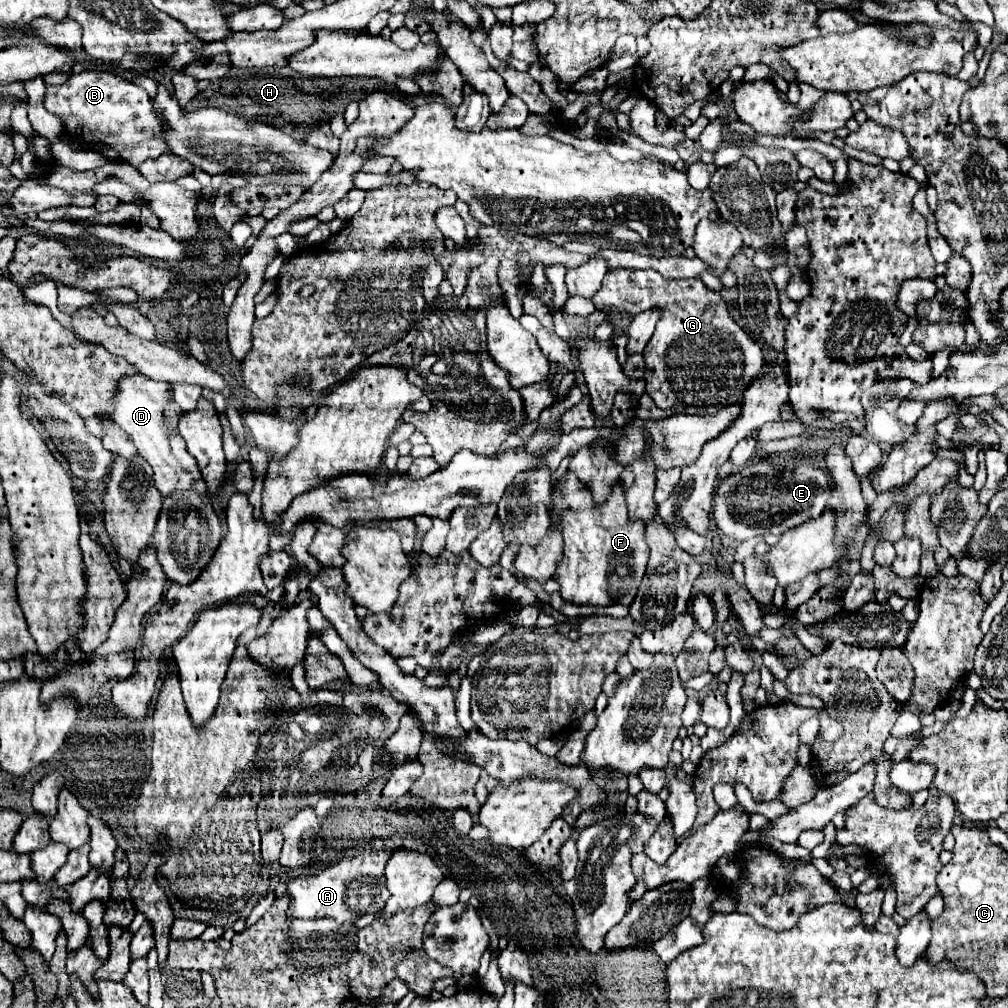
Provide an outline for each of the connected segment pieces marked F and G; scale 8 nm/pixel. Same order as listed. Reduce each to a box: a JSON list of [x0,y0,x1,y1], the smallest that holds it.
[[550,471,650,605],[608,269,764,413]]

